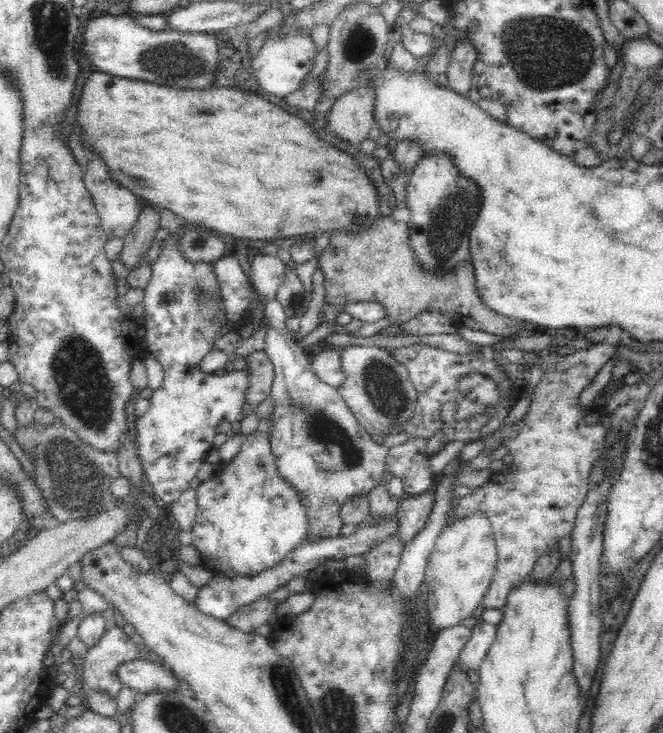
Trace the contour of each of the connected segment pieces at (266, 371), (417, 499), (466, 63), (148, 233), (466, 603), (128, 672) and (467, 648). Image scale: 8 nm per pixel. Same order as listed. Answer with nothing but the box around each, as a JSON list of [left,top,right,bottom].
[[242,350,274,416],[397,491,433,544],[447,30,477,93],[117,206,160,271],[424,511,497,631],[116,659,179,694],[457,623,497,674]]

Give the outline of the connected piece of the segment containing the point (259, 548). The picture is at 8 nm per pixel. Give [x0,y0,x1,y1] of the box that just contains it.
[191,430,311,577]

